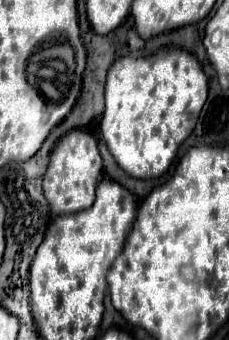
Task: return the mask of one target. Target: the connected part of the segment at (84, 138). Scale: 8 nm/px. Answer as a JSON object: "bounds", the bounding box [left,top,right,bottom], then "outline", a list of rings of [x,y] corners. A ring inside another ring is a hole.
{"bounds":[43,129,103,215],"outline":[[[83,129],[69,131],[53,149],[43,179],[43,191],[51,207],[51,215],[65,215],[65,213],[77,213],[89,209],[95,203],[95,187],[101,175],[103,175],[103,165],[95,137]]]}

